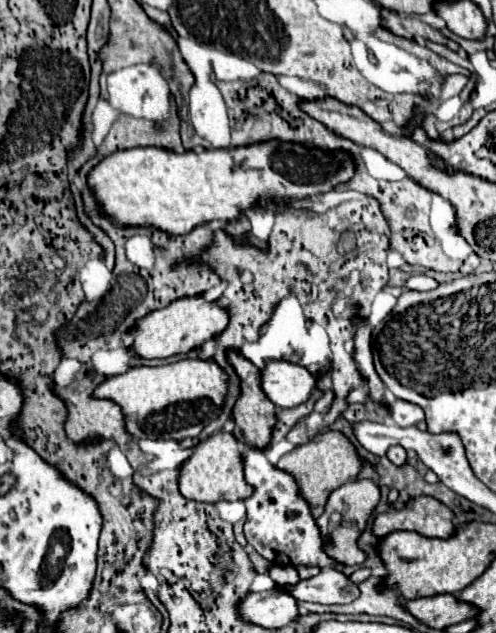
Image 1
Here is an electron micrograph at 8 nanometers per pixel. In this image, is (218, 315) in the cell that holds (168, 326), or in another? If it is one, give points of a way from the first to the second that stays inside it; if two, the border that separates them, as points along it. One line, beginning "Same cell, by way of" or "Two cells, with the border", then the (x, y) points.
Same cell, by way of (193, 321)

